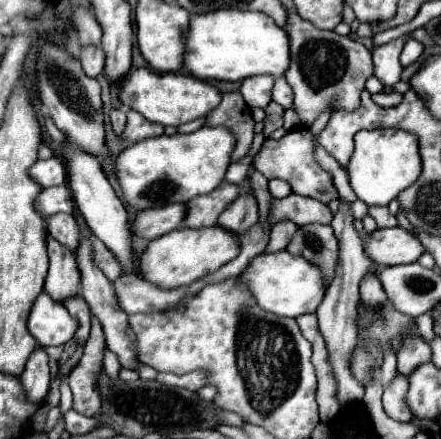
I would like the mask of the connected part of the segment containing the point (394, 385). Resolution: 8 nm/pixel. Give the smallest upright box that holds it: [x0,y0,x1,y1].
[382,373,412,421]

